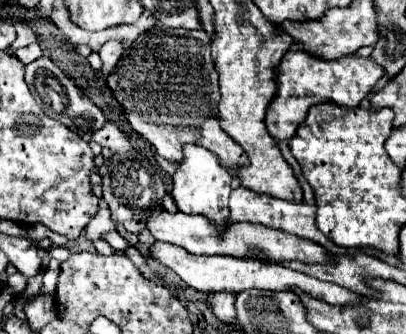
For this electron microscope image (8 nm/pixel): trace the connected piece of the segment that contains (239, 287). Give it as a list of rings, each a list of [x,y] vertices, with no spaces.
[[[155,242],[149,248],[149,258],[157,260],[159,264],[171,268],[187,286],[201,290],[201,292],[243,292],[249,288],[259,288],[259,290],[291,290],[291,288],[299,288],[311,296],[315,296],[317,300],[329,302],[329,304],[337,304],[337,306],[345,306],[345,304],[355,304],[359,302],[357,294],[335,286],[333,282],[321,282],[317,278],[311,278],[307,274],[295,272],[291,268],[285,268],[281,264],[271,264],[271,262],[261,262],[261,260],[253,260],[253,258],[227,258],[225,254],[215,254],[215,256],[195,256],[189,254],[187,250],[179,248],[179,246],[171,246],[165,242]]]

